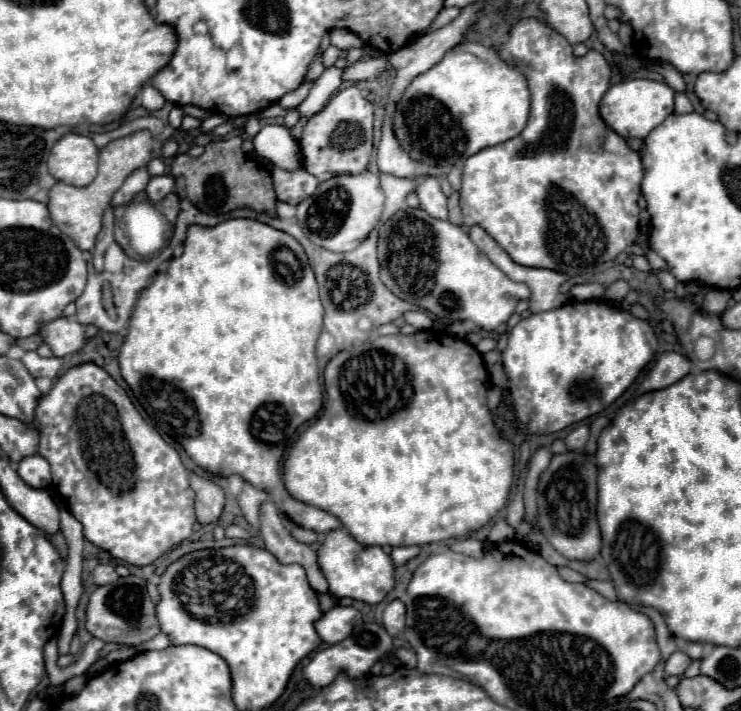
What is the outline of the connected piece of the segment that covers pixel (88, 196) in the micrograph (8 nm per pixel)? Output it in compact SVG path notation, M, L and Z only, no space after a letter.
M146 130L134 132L134 134L124 136L124 138L116 138L100 150L98 176L88 186L76 188L76 186L70 186L70 184L64 184L64 182L56 182L52 186L50 200L48 200L50 218L60 228L60 232L64 232L66 236L70 236L74 240L74 244L80 250L92 250L94 248L96 236L102 228L102 212L104 212L106 204L112 200L114 192L122 186L122 182L126 180L126 176L132 170L136 170L140 166L146 166L150 162L152 142L154 142L154 138Z

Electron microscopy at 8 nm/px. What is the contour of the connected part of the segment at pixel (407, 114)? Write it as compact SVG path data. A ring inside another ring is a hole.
M462 42L442 62L416 76L394 112L394 136L412 160L428 166L460 166L482 148L518 136L528 120L530 92L526 78L504 64L494 48ZM450 162L450 164L436 164Z

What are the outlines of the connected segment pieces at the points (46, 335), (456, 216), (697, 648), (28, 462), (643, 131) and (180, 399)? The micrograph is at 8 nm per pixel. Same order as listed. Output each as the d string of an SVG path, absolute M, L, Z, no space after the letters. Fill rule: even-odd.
M54 318L42 324L38 334L50 346L54 356L68 356L84 346L84 326L74 318Z
M454 192L448 198L448 220L462 226L462 212L460 212L460 206L458 206L458 192Z
M682 642L682 644L680 644L680 650L686 652L692 660L698 660L698 658L702 658L704 644L700 644L700 642Z
M32 454L32 456L26 456L24 460L20 460L18 462L18 474L32 488L48 488L52 482L50 464L40 454Z
M638 78L610 86L600 104L600 116L624 138L646 138L650 130L654 130L666 116L674 112L674 90L658 80Z
M230 218L230 220L224 220L216 226L212 226L212 228L192 224L188 228L188 236L184 242L184 254L180 258L172 258L170 266L164 272L158 272L158 276L140 294L136 308L130 316L128 334L120 348L118 360L120 360L122 378L126 380L126 384L130 386L136 400L142 404L142 408L150 416L150 420L162 432L166 432L170 438L174 438L202 470L206 470L210 474L220 474L220 476L240 474L246 482L254 484L256 488L266 490L270 494L270 498L278 504L278 508L284 514L288 514L298 526L314 530L318 534L328 534L332 530L342 528L340 520L320 508L314 508L314 506L294 500L286 492L282 478L278 474L278 464L280 464L282 454L284 454L290 438L294 436L296 428L300 424L304 424L306 420L314 418L318 414L318 410L322 408L322 388L318 382L318 364L316 364L316 340L322 330L322 314L324 314L324 308L322 308L322 302L318 296L318 282L310 268L308 256L306 256L302 244L298 244L298 240L294 240L290 234L276 230L264 222L252 220L252 218Z

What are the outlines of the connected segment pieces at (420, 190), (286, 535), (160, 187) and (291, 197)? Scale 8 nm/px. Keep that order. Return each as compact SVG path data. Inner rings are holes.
M424 176L418 180L416 196L420 200L420 208L426 210L430 216L446 220L446 196L440 190L438 178Z
M266 500L260 506L260 534L266 550L272 552L282 564L300 564L308 576L316 574L316 590L328 592L328 582L318 568L318 556L308 544L296 542L290 532L282 526L280 512L274 502Z
M170 174L154 176L154 178L148 182L148 188L146 188L148 198L150 198L152 202L162 200L162 198L164 198L168 192L172 192L172 190L174 190L174 176L170 176Z
M272 166L270 172L274 178L274 188L276 188L278 200L288 202L292 206L296 206L302 200L306 200L308 196L312 196L318 186L318 178L312 176L310 172L306 172L302 166L292 172L278 168L278 166Z

